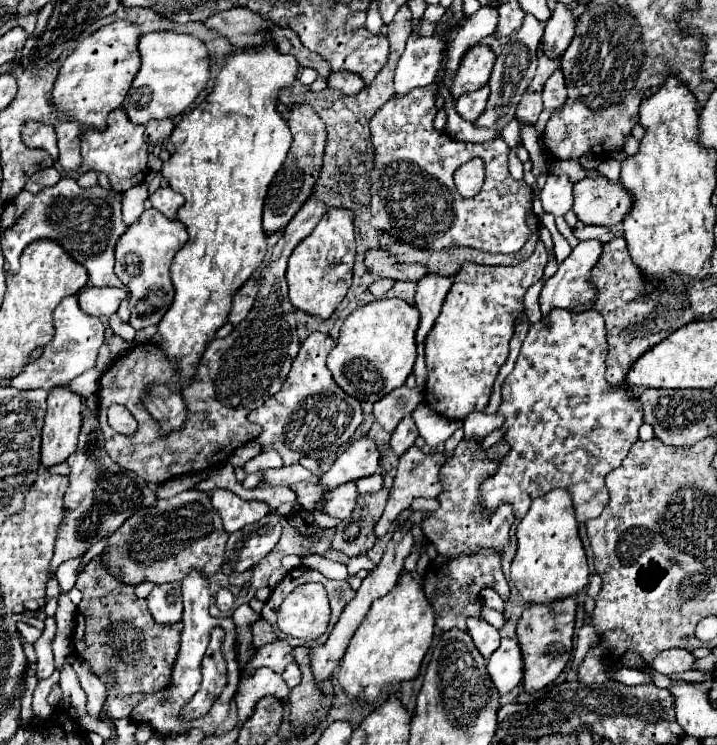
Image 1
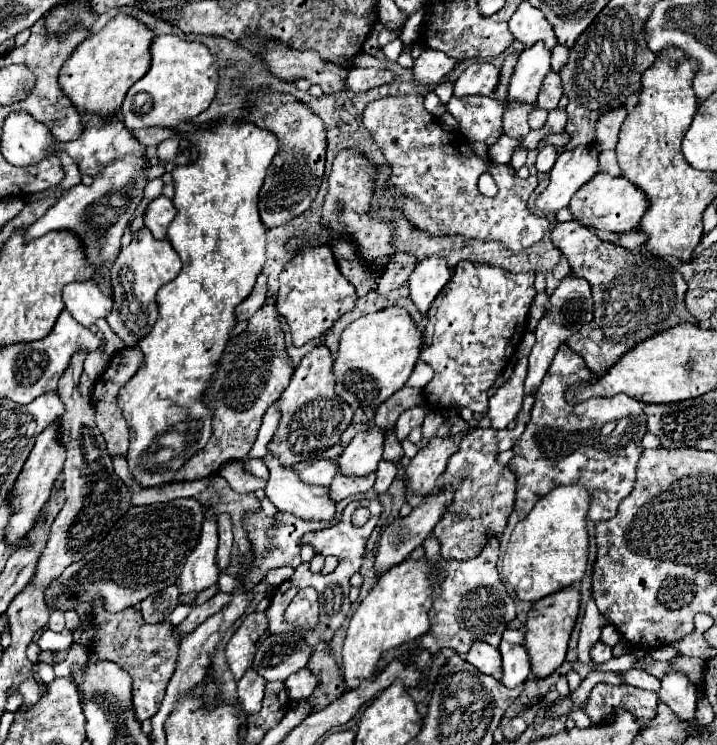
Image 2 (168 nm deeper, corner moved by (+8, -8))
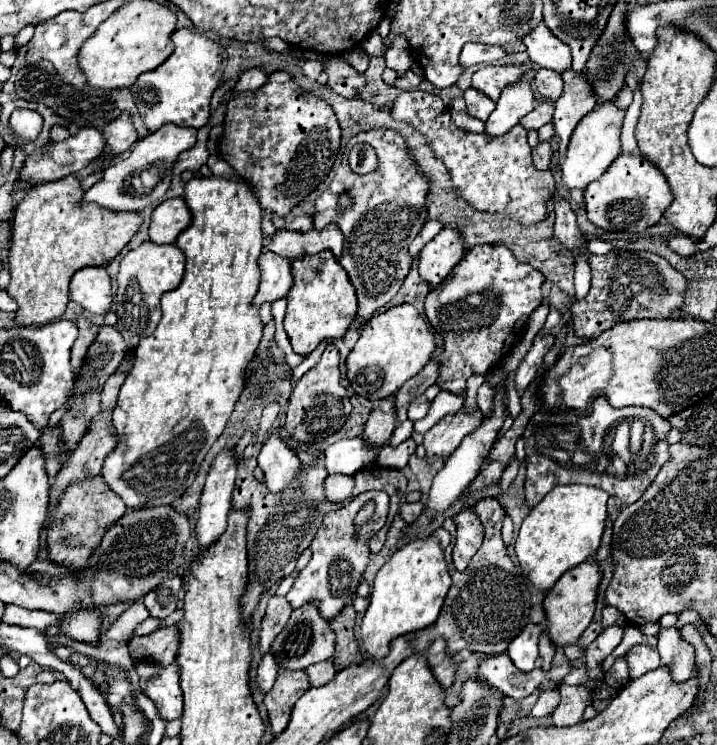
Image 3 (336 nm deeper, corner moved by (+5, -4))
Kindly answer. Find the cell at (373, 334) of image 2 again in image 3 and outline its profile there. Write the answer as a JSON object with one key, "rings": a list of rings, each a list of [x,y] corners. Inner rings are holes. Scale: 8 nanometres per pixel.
{"rings":[[[404,303],[374,315],[360,331],[360,339],[346,359],[350,389],[366,399],[386,399],[394,395],[410,377],[414,377],[436,349],[434,335],[420,313]]]}

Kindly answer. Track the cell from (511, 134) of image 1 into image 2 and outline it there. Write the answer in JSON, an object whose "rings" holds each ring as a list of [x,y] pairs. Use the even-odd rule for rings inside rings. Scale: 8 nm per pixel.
{"rings":[[[479,95],[461,99],[451,97],[447,103],[447,111],[457,119],[461,135],[469,143],[481,141],[487,147],[495,145],[503,137],[503,109],[505,105],[501,105],[497,99]]]}

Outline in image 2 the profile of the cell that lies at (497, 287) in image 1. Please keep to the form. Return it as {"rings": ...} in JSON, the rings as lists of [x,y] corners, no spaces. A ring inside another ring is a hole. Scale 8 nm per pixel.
{"rings":[[[463,261],[453,269],[453,277],[437,295],[433,305],[427,311],[427,329],[434,329],[429,343],[422,343],[419,359],[433,369],[433,379],[423,387],[425,405],[433,411],[447,411],[451,407],[471,409],[473,413],[487,415],[487,389],[501,375],[505,365],[509,363],[517,341],[521,341],[527,329],[529,305],[535,295],[535,273],[513,275],[505,269],[479,265],[471,261]]]}

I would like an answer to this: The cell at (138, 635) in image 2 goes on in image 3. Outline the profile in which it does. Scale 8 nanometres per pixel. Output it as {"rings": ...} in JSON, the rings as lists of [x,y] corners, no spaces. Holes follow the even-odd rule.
{"rings":[[[140,663],[134,669],[140,675],[142,693],[154,701],[164,721],[180,719],[184,707],[182,707],[180,683],[178,683],[178,663],[172,663],[170,667]]]}

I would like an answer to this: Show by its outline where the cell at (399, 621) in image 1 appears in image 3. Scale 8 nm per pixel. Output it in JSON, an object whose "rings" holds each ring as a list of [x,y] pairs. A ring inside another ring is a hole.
{"rings":[[[428,535],[412,539],[402,549],[398,549],[388,559],[388,563],[378,571],[370,593],[370,607],[362,617],[360,641],[368,657],[380,659],[388,655],[392,639],[432,625],[438,619],[448,589],[450,589],[450,571],[444,561],[440,541],[436,537]]]}

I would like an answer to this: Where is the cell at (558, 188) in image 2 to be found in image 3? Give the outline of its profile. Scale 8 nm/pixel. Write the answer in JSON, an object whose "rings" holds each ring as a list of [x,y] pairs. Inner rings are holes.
{"rings":[[[614,101],[598,103],[584,121],[580,121],[570,137],[570,145],[566,149],[566,157],[562,161],[562,181],[568,189],[586,189],[588,183],[596,181],[614,159],[620,155],[620,131],[626,109],[618,109]]]}

